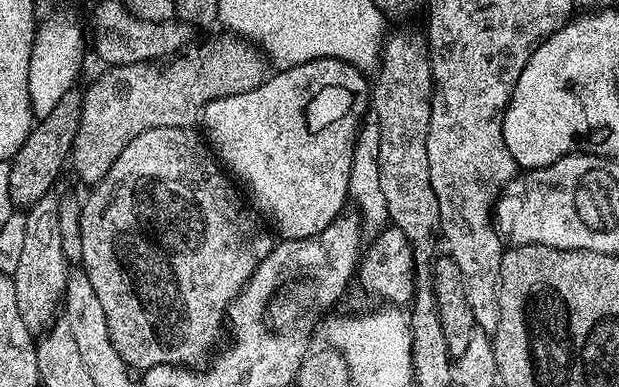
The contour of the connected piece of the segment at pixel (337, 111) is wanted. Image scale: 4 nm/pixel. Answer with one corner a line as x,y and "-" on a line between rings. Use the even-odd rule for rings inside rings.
334,58
311,60
307,64
299,64
295,68
277,70
274,75
274,78
273,75
266,77
265,83
251,92
239,92
239,96
223,96
219,100
211,100
211,104
207,104
203,108
199,119
199,126
205,129
206,135
204,134
204,137
207,139
212,153
219,159
220,165
242,187
245,185
249,189
249,194
253,197
254,204
277,225
277,230
281,233
280,237
282,239
315,236
319,232
323,232
323,228
327,228
327,224
335,221
343,213
347,203
350,201
351,156
355,148
357,133
361,130
361,123
366,121
367,111
371,106
371,82
359,68
355,68
343,60
335,60

